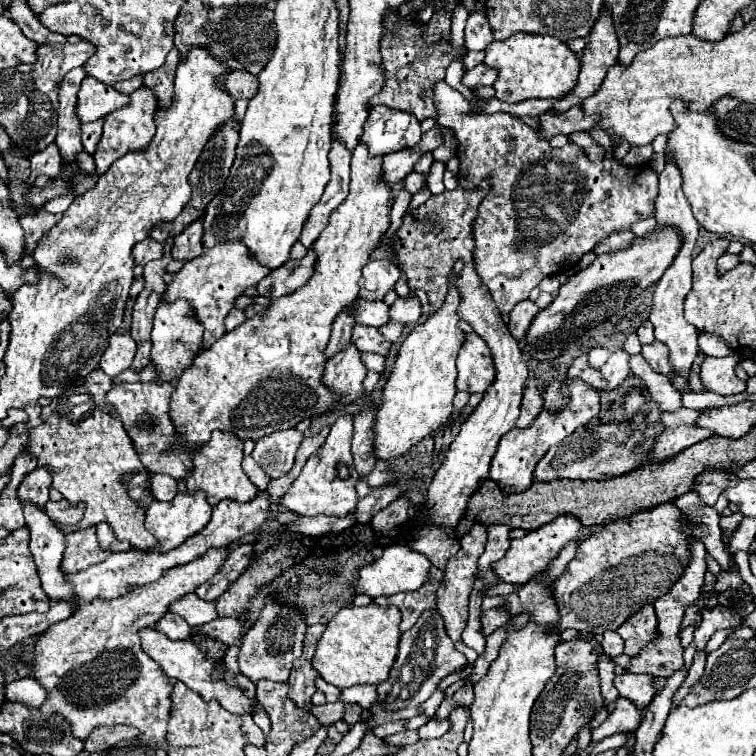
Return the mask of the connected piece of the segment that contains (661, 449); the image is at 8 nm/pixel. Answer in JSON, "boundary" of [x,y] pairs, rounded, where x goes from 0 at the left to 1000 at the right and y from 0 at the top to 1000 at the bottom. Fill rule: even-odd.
{"boundary":[[[903,537],[893,545],[877,545],[874,558],[880,561],[880,569],[869,577],[866,593],[858,601],[856,614],[890,606],[893,601],[917,590],[919,585],[930,585],[946,577],[946,571],[922,563],[925,550],[927,550],[927,542],[911,542]]]}

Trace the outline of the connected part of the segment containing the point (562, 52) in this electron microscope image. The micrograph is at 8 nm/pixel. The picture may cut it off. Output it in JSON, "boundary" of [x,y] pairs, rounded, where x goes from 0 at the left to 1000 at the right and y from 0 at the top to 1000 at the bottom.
{"boundary":[[[679,45],[671,56],[649,56],[642,66],[642,85],[660,93],[652,116],[657,119],[657,130],[673,138],[700,130],[745,130],[761,116],[769,93],[766,74],[747,56],[716,45]]]}

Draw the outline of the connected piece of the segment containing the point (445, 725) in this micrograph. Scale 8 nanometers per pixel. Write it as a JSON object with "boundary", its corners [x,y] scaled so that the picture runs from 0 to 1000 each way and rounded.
{"boundary":[[[570,952],[565,960],[560,960],[557,966],[554,966],[554,974],[557,976],[581,976],[581,974],[586,974],[589,968],[594,966],[594,952]]]}

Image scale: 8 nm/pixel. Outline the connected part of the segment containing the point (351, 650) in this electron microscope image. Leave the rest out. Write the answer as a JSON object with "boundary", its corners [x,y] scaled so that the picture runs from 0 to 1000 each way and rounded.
{"boundary":[[[493,796],[483,804],[470,802],[451,804],[430,825],[430,836],[414,868],[414,884],[433,905],[440,905],[446,910],[478,907],[478,905],[501,907],[504,902],[512,899],[520,873],[525,870],[525,852],[530,844],[528,812],[530,810],[522,802],[504,804]]]}

